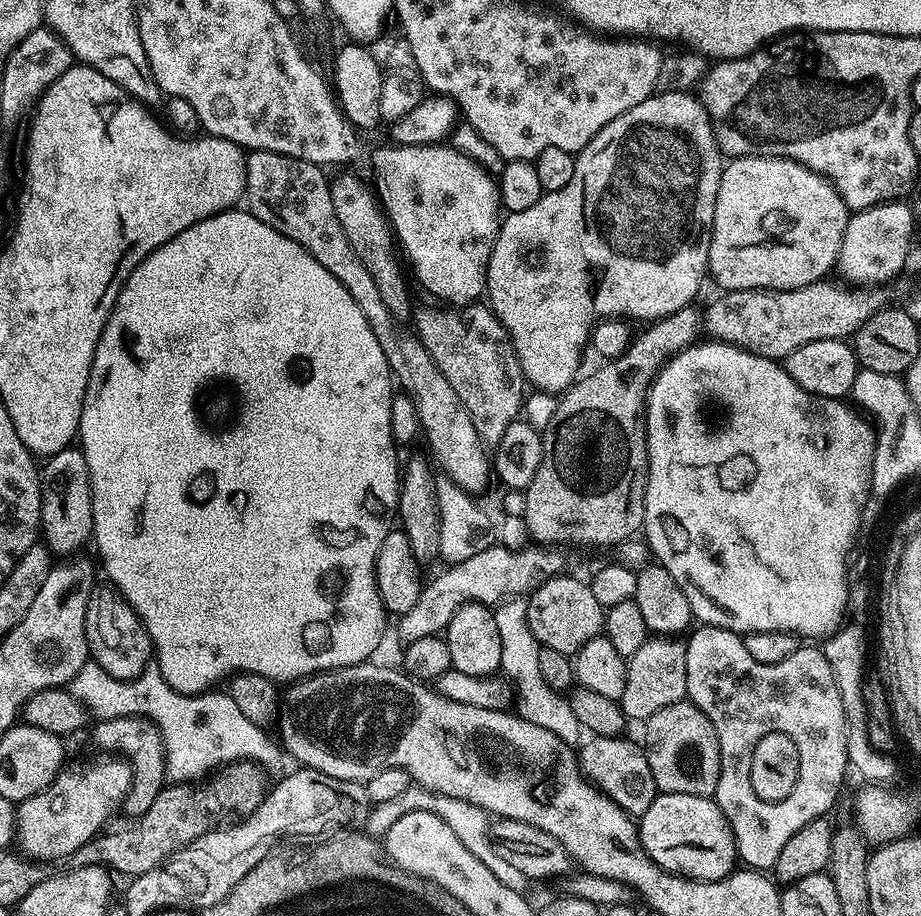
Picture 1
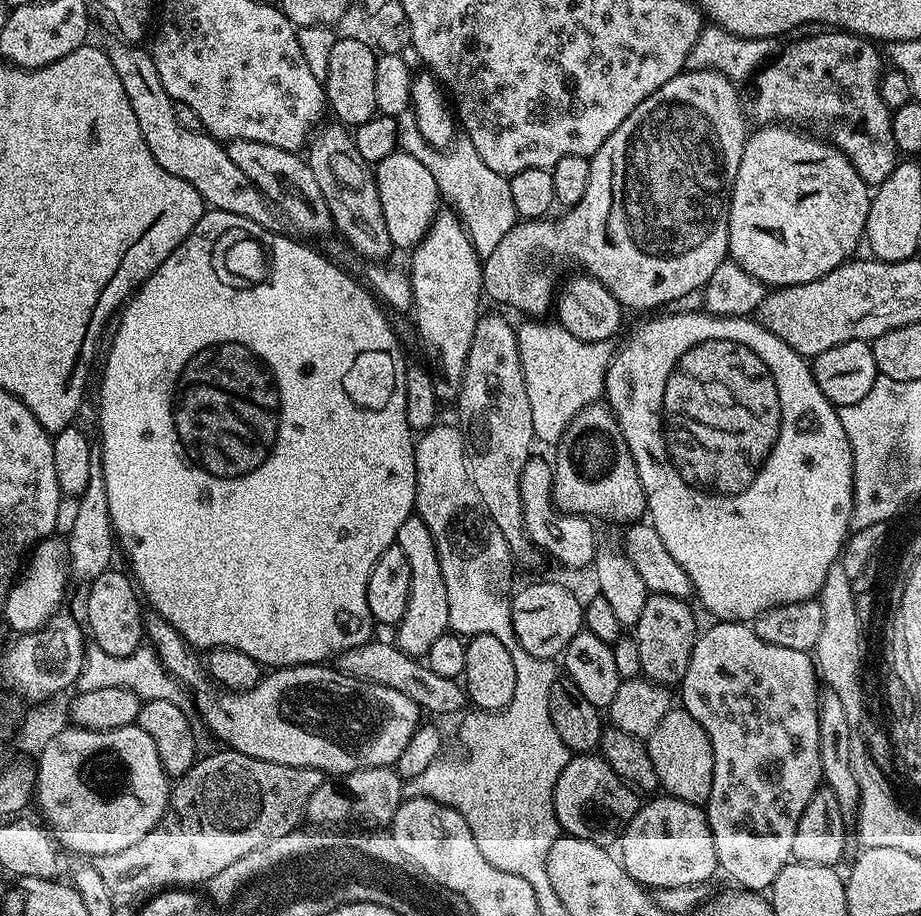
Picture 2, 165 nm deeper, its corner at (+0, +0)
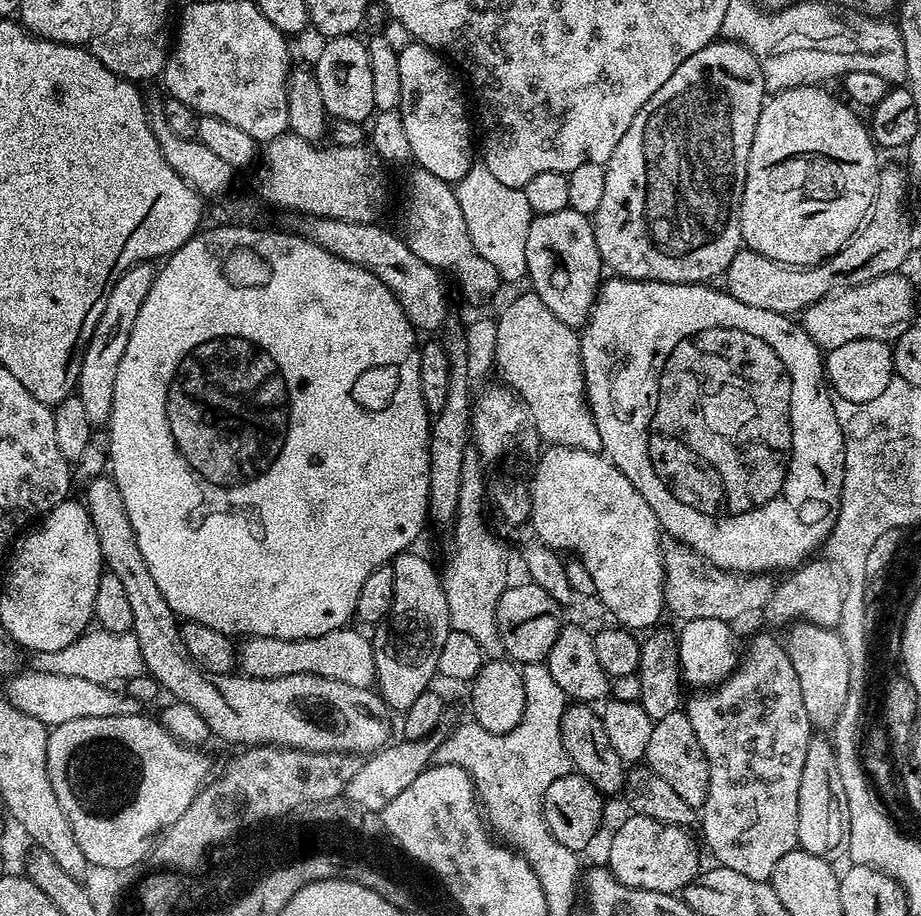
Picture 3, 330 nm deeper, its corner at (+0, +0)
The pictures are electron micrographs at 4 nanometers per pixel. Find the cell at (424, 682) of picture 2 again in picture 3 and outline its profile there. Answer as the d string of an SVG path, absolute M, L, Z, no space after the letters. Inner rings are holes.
M352 626L330 630L330 634L318 634L318 638L287 640L273 636L249 636L239 645L238 668L243 675L254 678L314 674L322 678L334 678L338 682L346 682L346 686L359 688L372 688L376 683L371 639L355 632Z

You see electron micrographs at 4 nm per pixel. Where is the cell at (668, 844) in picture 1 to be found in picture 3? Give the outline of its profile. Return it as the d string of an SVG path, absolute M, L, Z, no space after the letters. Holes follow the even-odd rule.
M635 814L629 815L629 817L629 820L621 822L620 829L613 834L612 841L608 844L606 867L608 871L614 874L614 878L618 878L618 882L638 890L654 890L655 892L676 894L683 890L691 880L696 879L702 865L700 865L700 856L696 853L696 844L692 841L692 836L688 833L687 827L658 822L654 818Z

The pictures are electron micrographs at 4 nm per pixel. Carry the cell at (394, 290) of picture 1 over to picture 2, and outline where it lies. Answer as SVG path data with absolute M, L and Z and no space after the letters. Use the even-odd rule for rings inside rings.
M327 122L321 123L319 127L313 131L307 145L306 145L306 159L310 170L314 170L314 179L318 182L318 190L322 190L322 198L326 198L326 206L330 210L332 215L332 222L335 228L335 231L338 233L341 232L344 235L344 240L357 252L360 256L365 256L365 261L368 262L384 262L389 259L388 255L394 252L392 243L390 242L390 234L386 231L386 220L382 218L382 202L378 198L378 186L376 185L376 178L373 172L373 169L364 161L362 154L358 154L356 149L356 141L354 139L353 133L349 131L345 125L339 122L331 122L332 124L327 124Z

